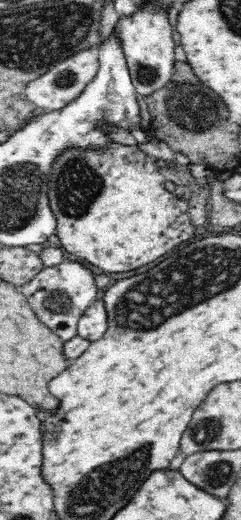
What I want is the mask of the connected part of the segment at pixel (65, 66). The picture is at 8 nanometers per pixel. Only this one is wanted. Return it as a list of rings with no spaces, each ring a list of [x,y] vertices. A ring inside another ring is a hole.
[[[95,49],[82,50],[27,82],[26,97],[38,110],[59,110],[89,84],[98,68]]]

